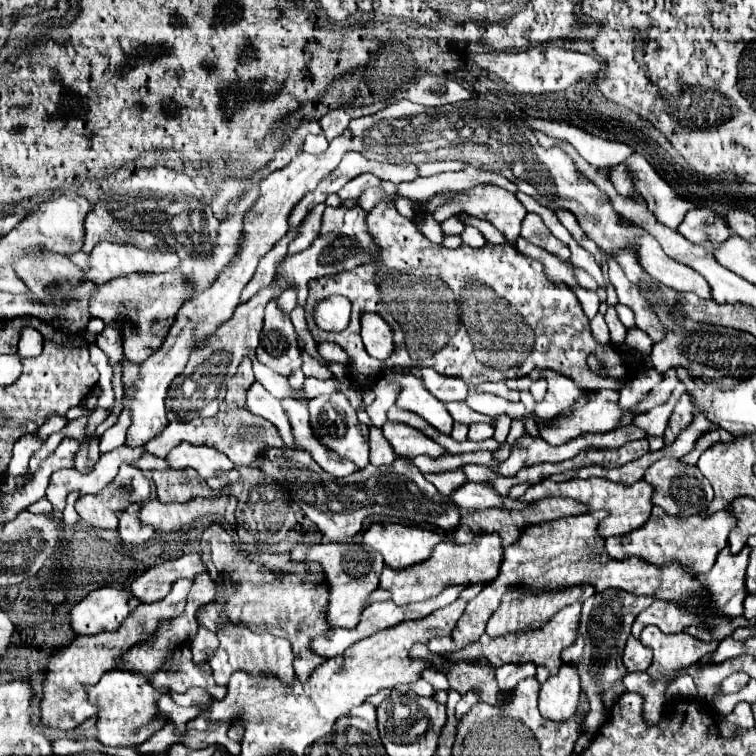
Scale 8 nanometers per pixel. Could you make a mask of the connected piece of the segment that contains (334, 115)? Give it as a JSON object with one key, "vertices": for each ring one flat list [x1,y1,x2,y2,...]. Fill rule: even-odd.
{"vertices":[[339,108,339,110,331,110,329,114,325,114,321,118,321,128,327,140,333,140,337,134,341,134,353,118,357,118,357,108]]}

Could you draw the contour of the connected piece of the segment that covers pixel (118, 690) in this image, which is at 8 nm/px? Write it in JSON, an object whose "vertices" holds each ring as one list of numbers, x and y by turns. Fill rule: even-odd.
{"vertices":[[113,670,105,674,95,686,87,686,87,694,91,702,97,702,101,706,97,728,99,728,99,742,105,746,135,746,137,744,135,732,145,730,147,740,167,724,167,718,159,714,157,698,159,694,169,694,169,690,159,692,157,688,151,686,149,680,145,680,139,674]]}

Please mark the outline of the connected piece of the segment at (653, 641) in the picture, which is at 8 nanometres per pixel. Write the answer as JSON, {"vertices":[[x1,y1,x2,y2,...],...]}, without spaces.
{"vertices":[[647,626,641,632,639,640,653,650,653,660,647,670,653,680,669,678,673,672,687,668,693,662,699,662,703,656,713,652,719,644,717,640,703,642,687,632,665,634,655,626]]}

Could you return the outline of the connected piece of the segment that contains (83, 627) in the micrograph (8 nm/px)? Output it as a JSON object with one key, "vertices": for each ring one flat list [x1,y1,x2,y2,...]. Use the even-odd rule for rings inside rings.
{"vertices":[[97,588,91,594,87,594,87,598,83,598,73,610,71,610,71,626,77,634,99,634,103,630,117,630,121,626,121,622,129,616,131,612,131,602,133,594,129,590,121,590,121,588]]}

